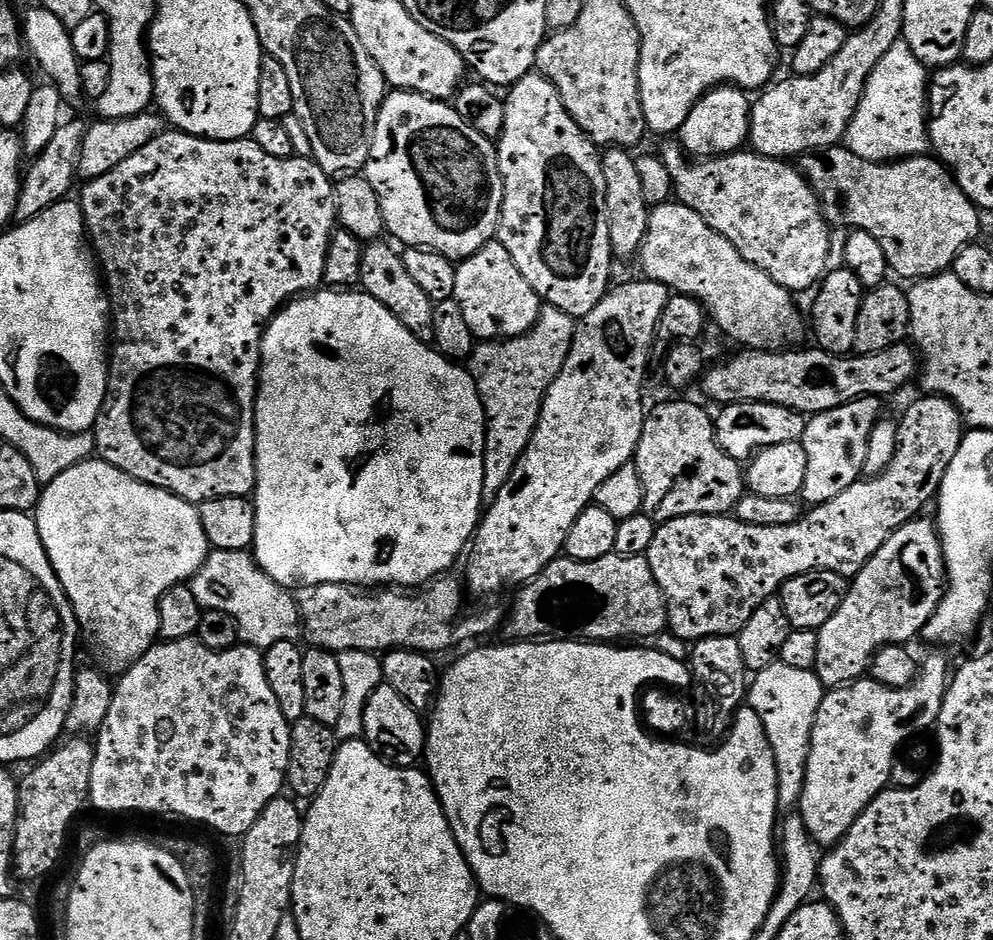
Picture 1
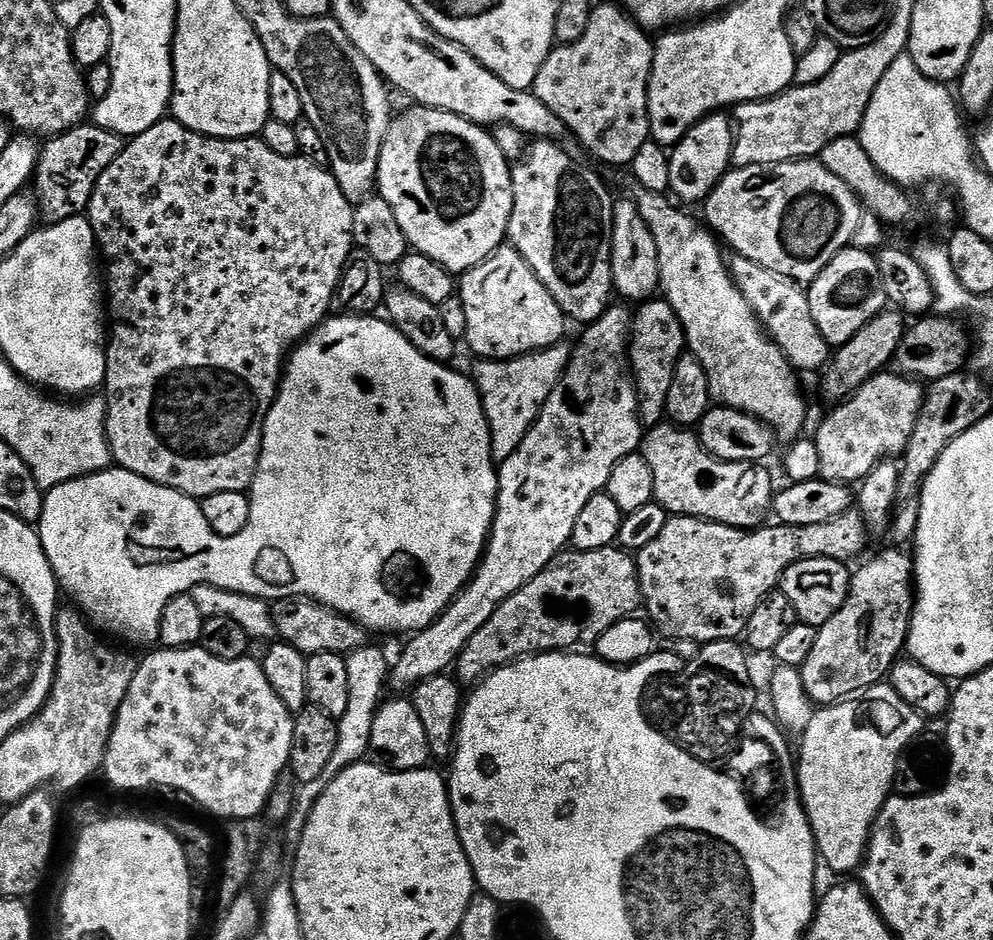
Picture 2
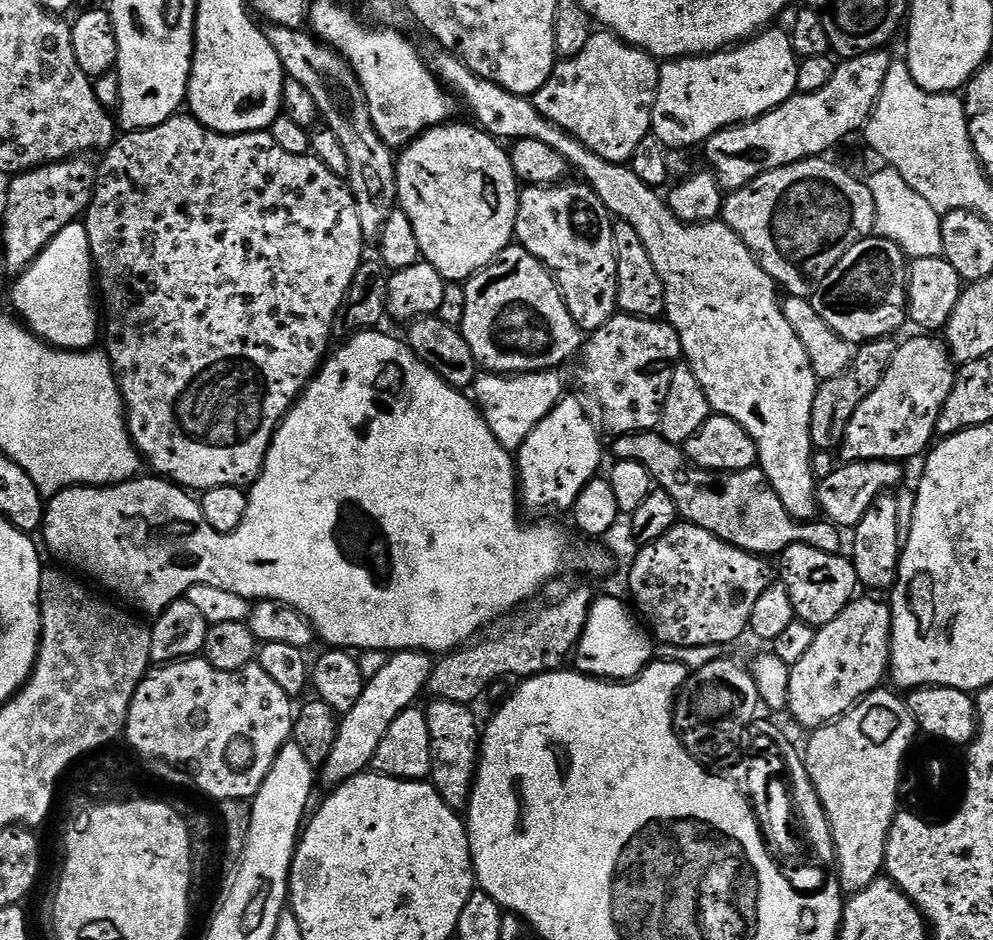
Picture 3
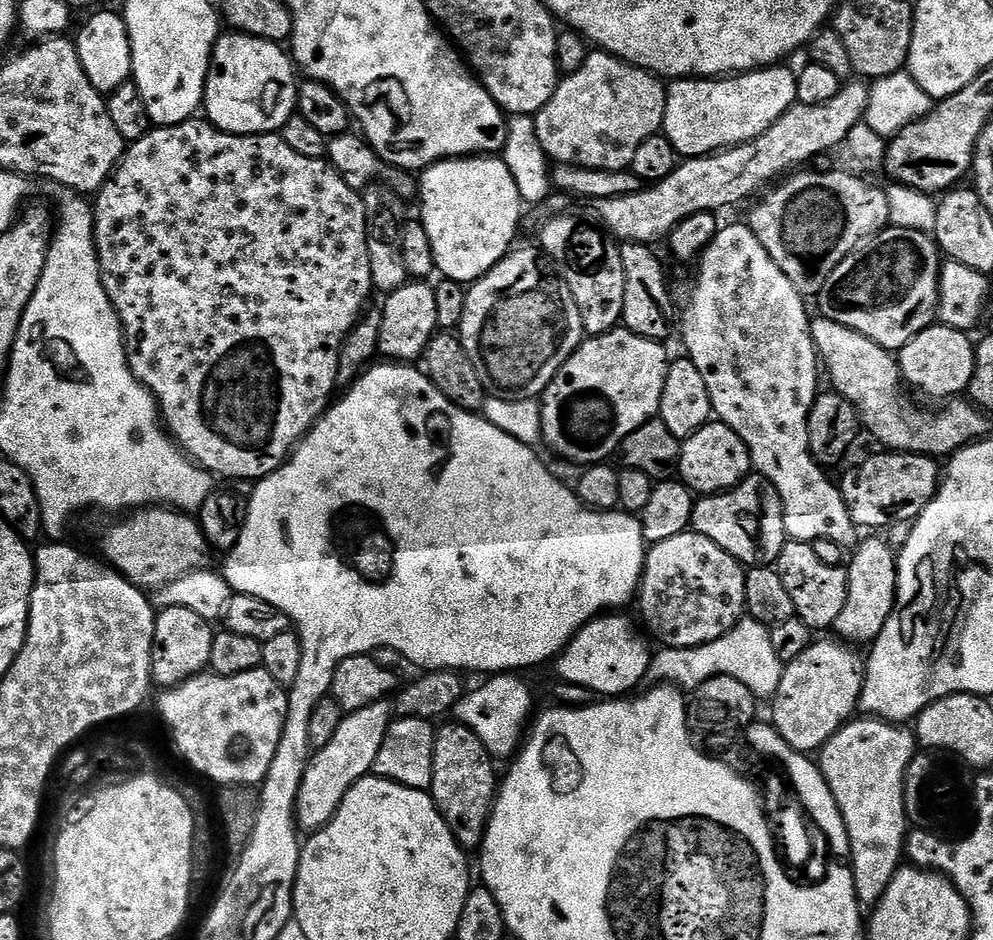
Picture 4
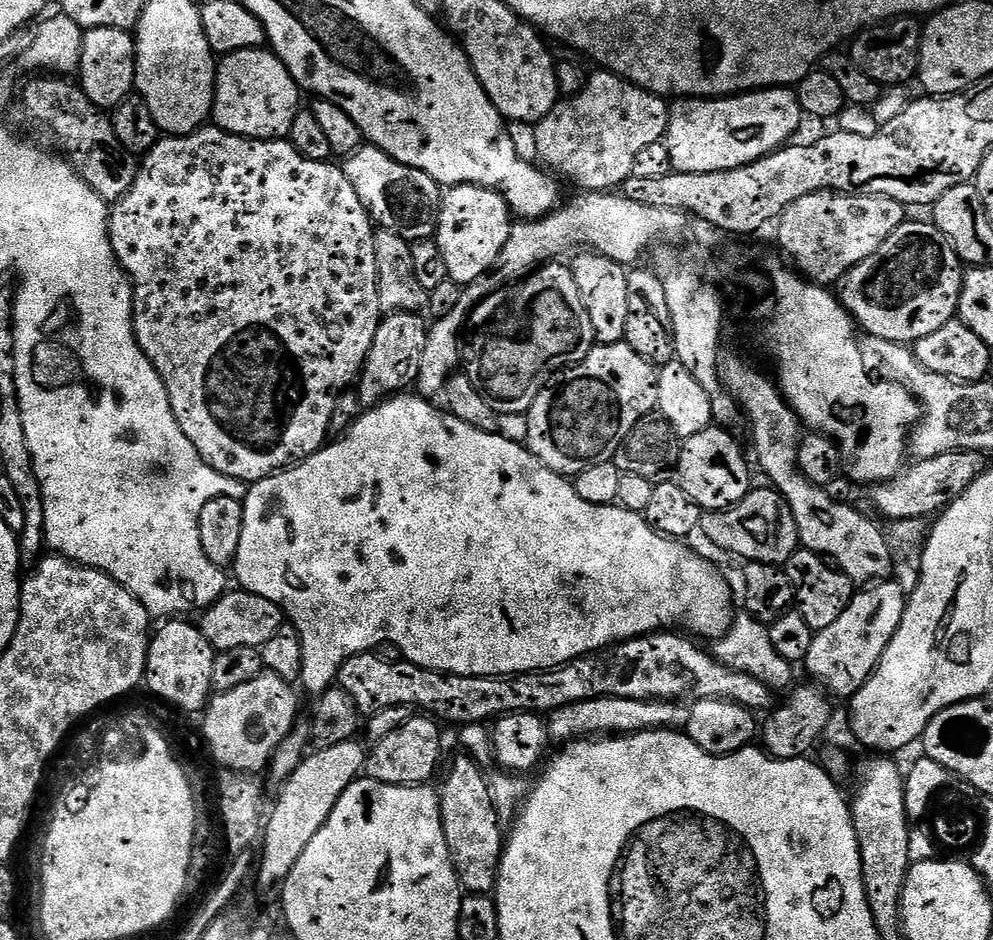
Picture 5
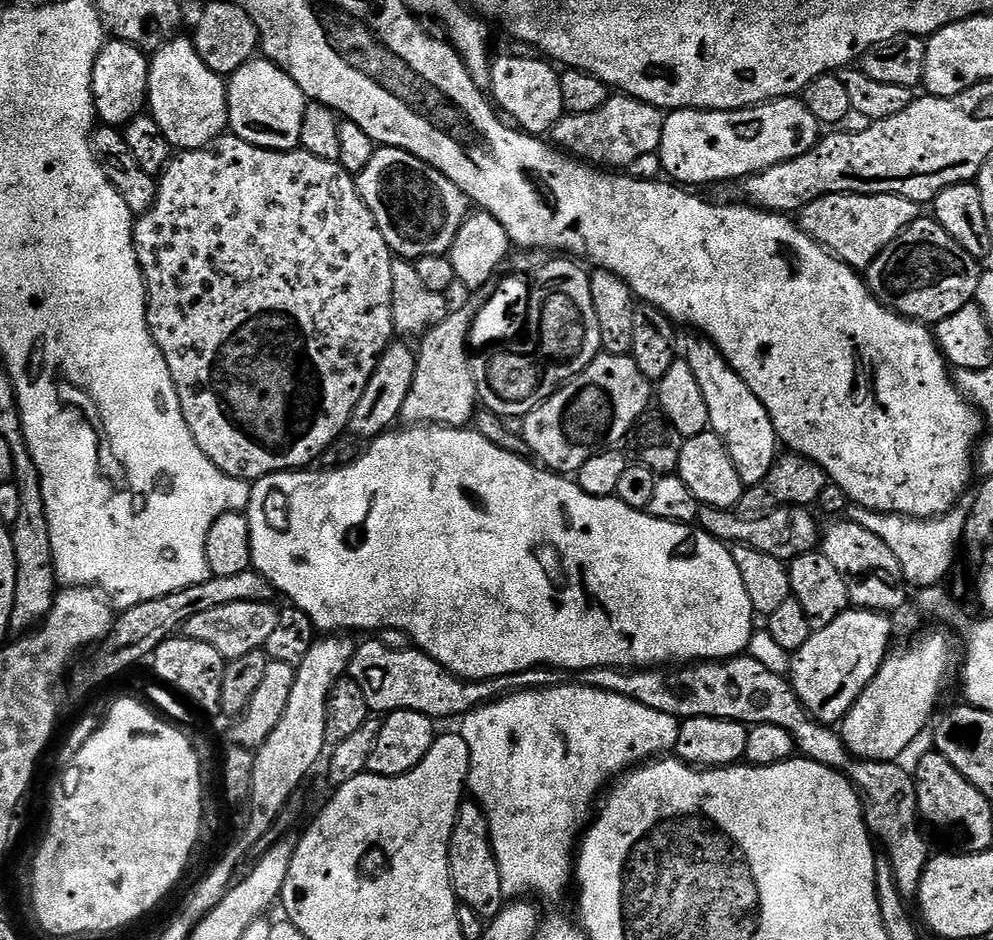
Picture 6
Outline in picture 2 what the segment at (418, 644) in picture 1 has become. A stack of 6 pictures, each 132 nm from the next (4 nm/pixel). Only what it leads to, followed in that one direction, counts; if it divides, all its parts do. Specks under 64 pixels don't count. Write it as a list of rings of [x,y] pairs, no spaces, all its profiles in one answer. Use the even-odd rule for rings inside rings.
[[[284,596],[275,601],[271,609],[276,636],[307,657],[319,652],[344,656],[367,645],[370,640],[369,633],[361,624],[354,623],[348,616],[319,604],[317,600],[309,600],[306,596]]]

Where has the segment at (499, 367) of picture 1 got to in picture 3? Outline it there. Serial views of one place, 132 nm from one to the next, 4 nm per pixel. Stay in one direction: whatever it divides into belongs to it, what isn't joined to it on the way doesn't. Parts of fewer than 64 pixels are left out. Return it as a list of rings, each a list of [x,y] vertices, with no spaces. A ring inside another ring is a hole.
[[[481,371],[474,385],[474,403],[484,416],[486,426],[498,438],[503,448],[519,450],[522,442],[530,438],[530,430],[554,410],[554,406],[566,395],[564,380],[559,371],[527,372],[521,376],[497,376],[494,372]]]

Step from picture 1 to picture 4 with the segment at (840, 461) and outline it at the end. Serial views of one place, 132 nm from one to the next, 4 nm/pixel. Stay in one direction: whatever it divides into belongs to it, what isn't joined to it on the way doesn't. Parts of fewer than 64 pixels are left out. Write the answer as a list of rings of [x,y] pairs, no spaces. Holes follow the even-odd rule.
[[[934,322],[922,334],[910,338],[898,353],[901,377],[909,389],[917,388],[928,396],[956,398],[967,393],[974,378],[976,365],[976,344],[966,332],[959,332],[950,326]]]

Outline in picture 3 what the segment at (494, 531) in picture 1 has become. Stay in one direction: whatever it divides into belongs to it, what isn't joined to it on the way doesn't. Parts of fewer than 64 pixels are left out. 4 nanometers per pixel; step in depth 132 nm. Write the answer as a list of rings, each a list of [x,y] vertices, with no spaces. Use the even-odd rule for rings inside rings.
[[[572,394],[565,395],[530,430],[530,438],[522,442],[515,453],[516,470],[518,473],[518,495],[523,507],[536,514],[552,514],[548,512],[567,513],[574,506],[578,494],[592,480],[597,479],[600,463],[606,456],[606,444],[600,441],[601,429],[588,417],[584,404]],[[398,652],[389,655],[386,666],[378,670],[376,676],[367,679],[361,698],[343,715],[340,721],[338,740],[330,756],[322,765],[321,777],[330,786],[339,786],[345,780],[361,775],[372,763],[378,743],[382,742],[390,722],[398,718],[407,708],[417,703],[420,692],[427,689],[434,660],[427,652]]]

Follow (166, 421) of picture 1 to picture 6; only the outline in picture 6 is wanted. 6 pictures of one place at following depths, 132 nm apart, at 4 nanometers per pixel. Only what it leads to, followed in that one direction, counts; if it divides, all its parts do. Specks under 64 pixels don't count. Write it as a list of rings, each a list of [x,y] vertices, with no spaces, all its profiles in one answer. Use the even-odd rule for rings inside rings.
[[[225,134],[219,136],[213,144],[208,144],[204,148],[190,148],[175,153],[174,158],[168,161],[167,168],[158,177],[154,206],[149,212],[143,213],[135,221],[132,237],[138,254],[140,269],[144,275],[144,285],[148,291],[148,325],[150,326],[150,334],[154,338],[158,350],[162,350],[162,358],[166,358],[166,366],[170,366],[170,378],[174,378],[174,386],[178,390],[182,414],[186,418],[186,422],[190,426],[190,434],[194,434],[194,442],[198,442],[202,454],[206,454],[206,458],[210,458],[210,462],[214,462],[214,466],[218,466],[218,470],[222,470],[239,480],[249,482],[255,482],[275,472],[304,470],[311,465],[308,464],[311,460],[312,462],[319,461],[320,453],[326,451],[335,440],[339,440],[345,435],[350,418],[354,414],[354,406],[358,406],[358,398],[362,398],[362,390],[366,390],[366,382],[370,382],[370,374],[374,374],[374,370],[378,366],[378,358],[394,340],[392,326],[392,291],[394,290],[392,261],[394,253],[389,248],[386,238],[382,238],[382,234],[377,230],[374,214],[370,214],[366,202],[360,197],[360,191],[356,188],[353,173],[348,172],[335,160],[314,158],[314,154],[303,150],[279,152],[269,148],[259,148],[242,138]]]

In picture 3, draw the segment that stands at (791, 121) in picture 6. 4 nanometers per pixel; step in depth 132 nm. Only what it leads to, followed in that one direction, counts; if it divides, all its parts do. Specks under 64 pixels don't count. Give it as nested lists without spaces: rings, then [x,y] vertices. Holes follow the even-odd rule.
[[[780,26],[769,27],[743,44],[722,52],[711,52],[708,56],[686,56],[683,60],[661,63],[651,135],[658,137],[670,150],[692,148],[695,144],[697,147],[730,126],[757,120],[762,114],[779,108],[791,96],[797,95],[796,83],[800,65],[792,45],[792,37],[785,29],[783,32],[776,27]]]

